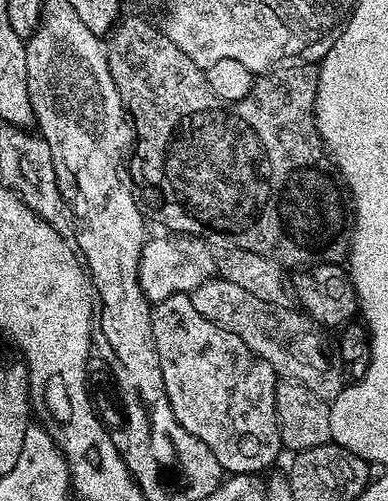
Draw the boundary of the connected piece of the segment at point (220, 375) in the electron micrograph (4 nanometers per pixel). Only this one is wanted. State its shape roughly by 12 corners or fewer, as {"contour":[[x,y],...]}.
{"contour":[[190,293],[151,323],[176,422],[228,475],[281,451],[275,369]]}

